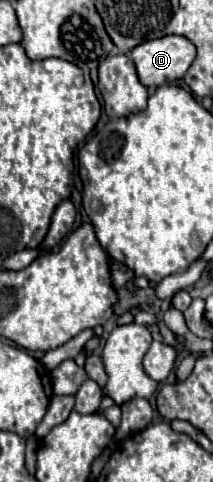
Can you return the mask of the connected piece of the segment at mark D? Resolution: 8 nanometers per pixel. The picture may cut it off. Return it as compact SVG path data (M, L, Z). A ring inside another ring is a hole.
M181 35L143 41L131 51L139 81L147 89L173 83L185 75L195 59L195 45Z

